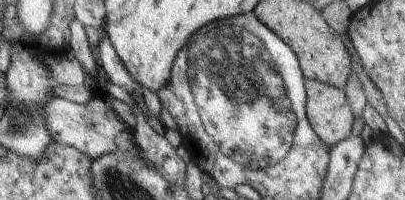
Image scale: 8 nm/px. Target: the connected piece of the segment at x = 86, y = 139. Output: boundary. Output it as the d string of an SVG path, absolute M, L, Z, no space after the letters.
M93 96L87 105L78 104L65 98L51 99L45 103L45 125L51 133L53 142L75 147L81 153L88 155L91 160L106 153L123 151L123 153L137 153L138 145L133 132L125 131L123 123L117 119L113 105L105 97Z

